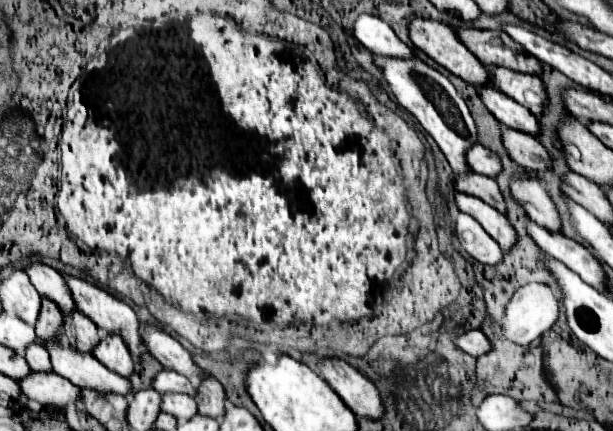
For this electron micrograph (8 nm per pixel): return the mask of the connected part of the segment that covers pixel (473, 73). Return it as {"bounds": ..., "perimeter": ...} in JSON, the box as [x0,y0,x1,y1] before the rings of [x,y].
{"bounds":[408,18,488,86],"perimeter":[[[414,18],[410,20],[408,24],[408,36],[412,40],[412,44],[422,50],[426,56],[430,56],[436,64],[444,66],[448,72],[460,76],[462,80],[474,84],[474,86],[480,86],[480,84],[488,84],[488,78],[486,78],[486,68],[478,62],[478,58],[474,58],[470,54],[470,50],[466,50],[466,46],[462,46],[462,42],[458,42],[456,34],[452,30],[448,30],[450,26],[438,22],[438,20],[432,20],[432,18]]]}

